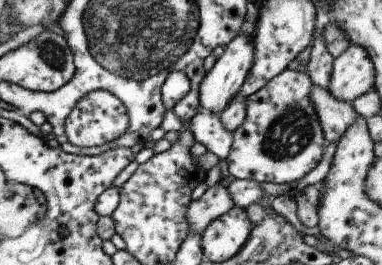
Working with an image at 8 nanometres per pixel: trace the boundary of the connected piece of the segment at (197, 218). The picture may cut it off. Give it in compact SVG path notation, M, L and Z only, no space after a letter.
M221 184L208 187L198 199L191 200L185 209L187 233L201 235L208 223L229 211L231 207L233 207L233 201L226 187Z

